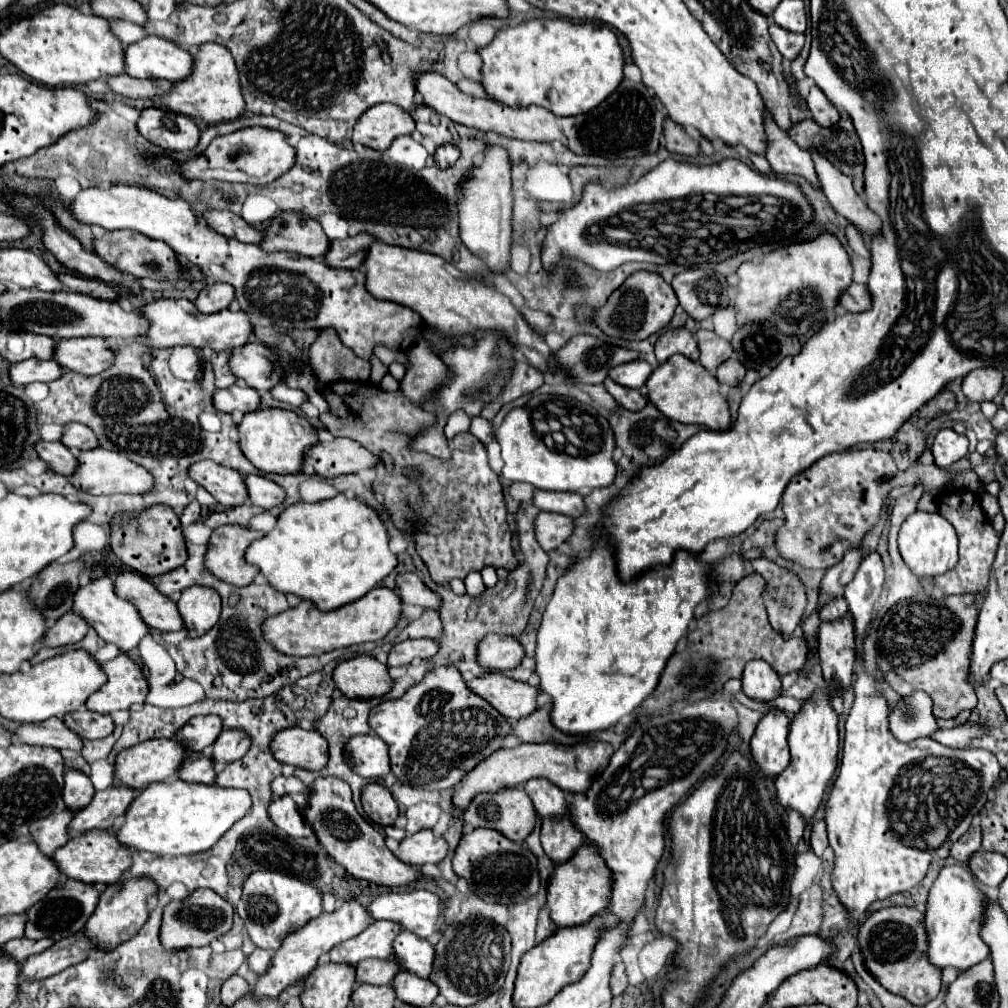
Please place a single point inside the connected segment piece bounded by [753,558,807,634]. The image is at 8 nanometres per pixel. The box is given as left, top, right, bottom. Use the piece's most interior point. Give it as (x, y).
(786, 599)

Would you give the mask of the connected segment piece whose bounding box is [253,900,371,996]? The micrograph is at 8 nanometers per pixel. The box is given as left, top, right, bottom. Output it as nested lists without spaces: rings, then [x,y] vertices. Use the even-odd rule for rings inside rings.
[[[345,900],[341,908],[337,908],[335,912],[327,914],[323,912],[321,916],[313,918],[307,926],[299,928],[295,934],[289,934],[283,940],[283,946],[273,952],[273,962],[271,968],[267,970],[267,974],[259,976],[255,982],[253,992],[257,996],[279,996],[289,984],[297,982],[299,978],[307,976],[315,966],[317,966],[317,958],[325,952],[329,952],[333,946],[337,946],[339,942],[345,942],[353,936],[357,936],[359,932],[363,932],[367,926],[371,924],[371,916],[367,912],[365,906],[361,906],[355,900]]]

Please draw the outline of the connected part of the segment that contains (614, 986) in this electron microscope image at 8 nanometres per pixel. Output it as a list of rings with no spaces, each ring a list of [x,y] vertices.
[[[615,962],[613,970],[611,970],[611,982],[609,982],[609,988],[611,988],[611,994],[613,996],[619,996],[627,986],[627,976],[625,976],[625,970],[623,970],[623,964],[621,962]]]

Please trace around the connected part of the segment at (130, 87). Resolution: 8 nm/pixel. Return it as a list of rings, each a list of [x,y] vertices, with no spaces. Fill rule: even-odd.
[[[127,74],[109,78],[109,86],[113,92],[127,96],[127,98],[157,98],[157,96],[169,94],[173,88],[173,84],[169,80],[159,84],[157,80],[139,80],[139,78],[131,78]]]

